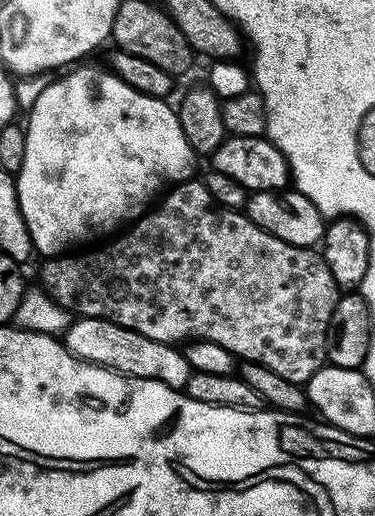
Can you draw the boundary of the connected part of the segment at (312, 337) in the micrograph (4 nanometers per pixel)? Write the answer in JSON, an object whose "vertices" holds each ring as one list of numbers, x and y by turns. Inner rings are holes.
{"vertices":[[191,178,181,184,173,185,161,197,161,200,162,205,159,208,157,206,151,207,149,211,133,221,121,235,114,238,119,238,119,240,111,239,106,242,111,242,111,244,106,244,103,248,96,249,95,252,82,250,77,254,63,254,57,258,47,259,43,263,46,265,42,268,41,287,45,289,51,299,66,309,67,312,77,314,79,317,104,318,108,322,116,322,116,326,136,330,136,334,144,334,144,338,152,338,156,342,164,342,175,346,191,340,216,342,216,346,224,346,224,350,228,350,239,361,259,364,272,371,272,373,278,374,280,378,284,378,296,385,305,386,309,384,311,378,327,363,326,339,328,338,328,326,332,322,332,310,336,310,336,302,340,295,336,278,332,278,332,270,328,270,321,251,314,248,292,246,272,234,268,234,260,226,256,226,246,217,245,211,221,208,219,204,214,203,212,194,208,194,205,183,198,178]]}

